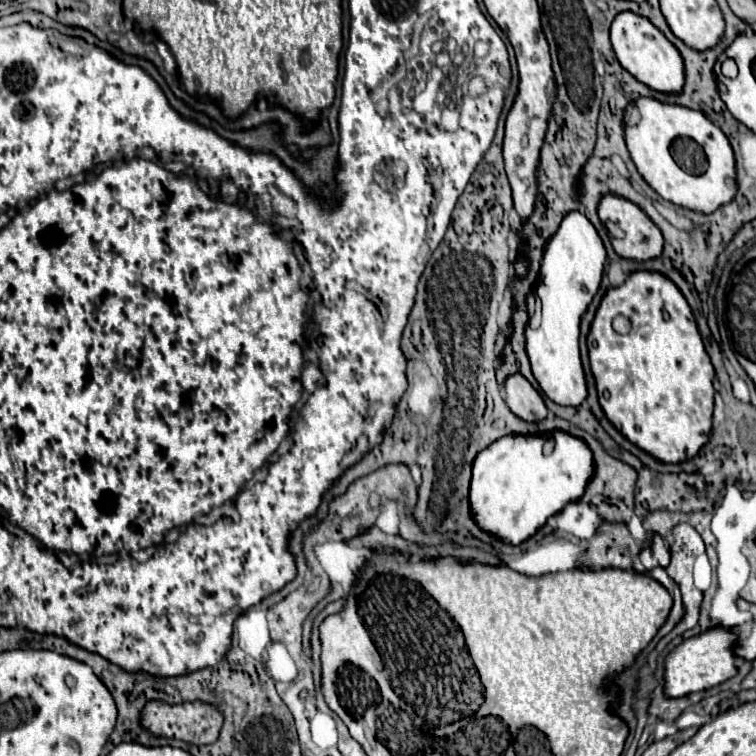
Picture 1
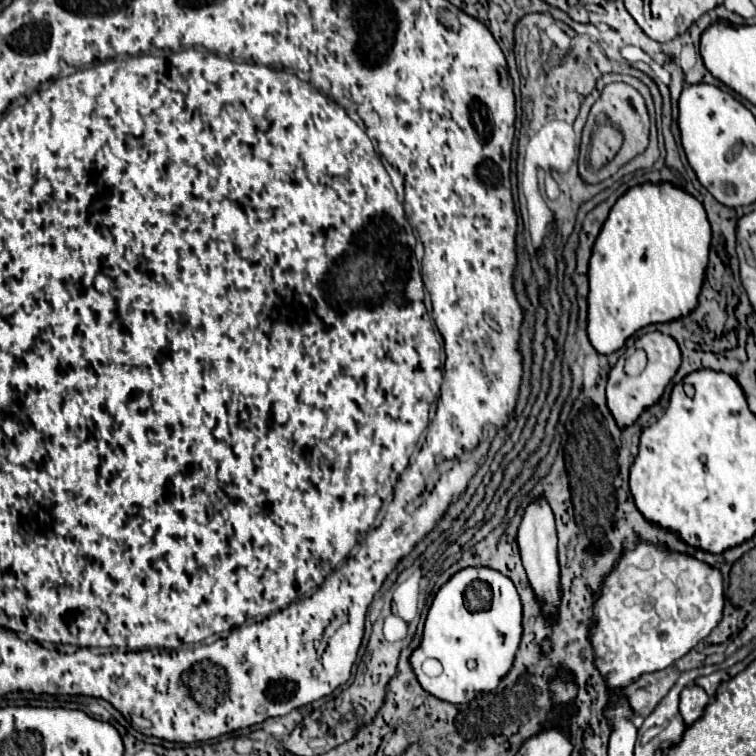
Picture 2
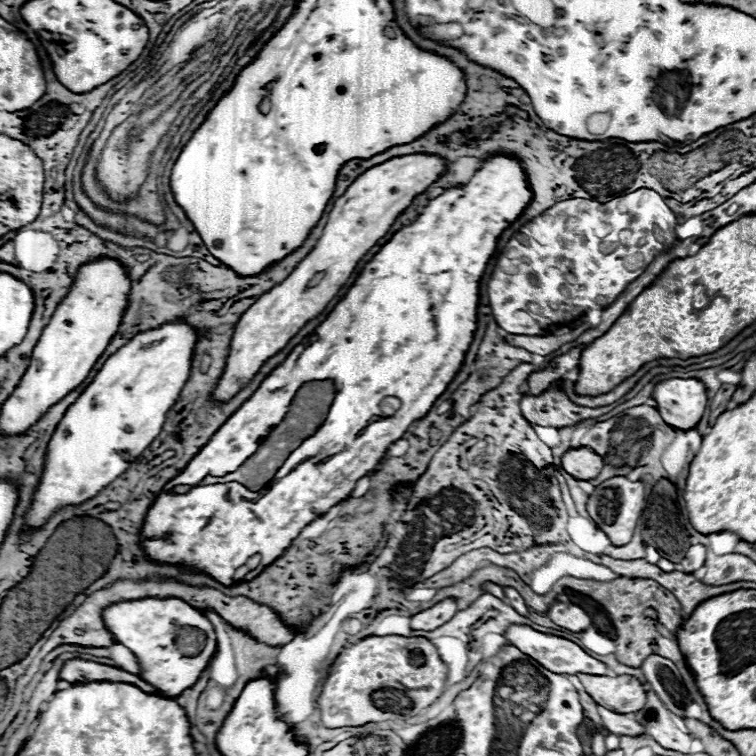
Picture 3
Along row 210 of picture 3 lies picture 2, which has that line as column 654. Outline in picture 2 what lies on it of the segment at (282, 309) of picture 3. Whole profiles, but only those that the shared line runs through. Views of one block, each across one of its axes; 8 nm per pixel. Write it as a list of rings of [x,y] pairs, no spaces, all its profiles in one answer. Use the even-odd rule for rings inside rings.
[[[648,332],[644,336],[640,336],[634,344],[634,348],[628,348],[624,356],[620,356],[618,364],[612,368],[610,376],[608,376],[608,386],[606,386],[606,398],[608,398],[608,408],[612,410],[618,426],[630,426],[636,422],[636,418],[652,404],[658,402],[658,398],[662,396],[664,388],[668,386],[668,382],[672,380],[672,376],[676,374],[678,366],[682,362],[682,356],[680,356],[680,348],[676,344],[674,338],[670,338],[668,334],[662,334],[662,332]],[[636,348],[644,348],[646,354],[648,354],[648,364],[646,368],[642,370],[640,376],[628,376],[624,372],[624,362],[626,358],[636,350]]]

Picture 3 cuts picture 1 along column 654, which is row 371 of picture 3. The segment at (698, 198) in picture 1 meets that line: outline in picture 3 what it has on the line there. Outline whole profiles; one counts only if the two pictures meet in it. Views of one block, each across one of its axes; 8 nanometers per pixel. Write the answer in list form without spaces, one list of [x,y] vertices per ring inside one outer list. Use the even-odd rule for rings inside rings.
[[[174,320],[136,334],[126,346],[122,346],[116,354],[112,354],[106,360],[92,384],[68,408],[66,416],[58,424],[48,444],[44,476],[34,494],[34,504],[26,514],[28,526],[42,526],[52,512],[62,508],[62,504],[82,504],[82,500],[96,496],[102,488],[106,488],[106,484],[110,484],[122,472],[126,472],[126,468],[130,468],[130,464],[152,444],[152,440],[160,434],[166,422],[166,414],[176,404],[186,380],[190,378],[196,342],[196,328],[188,326],[184,320]]]

